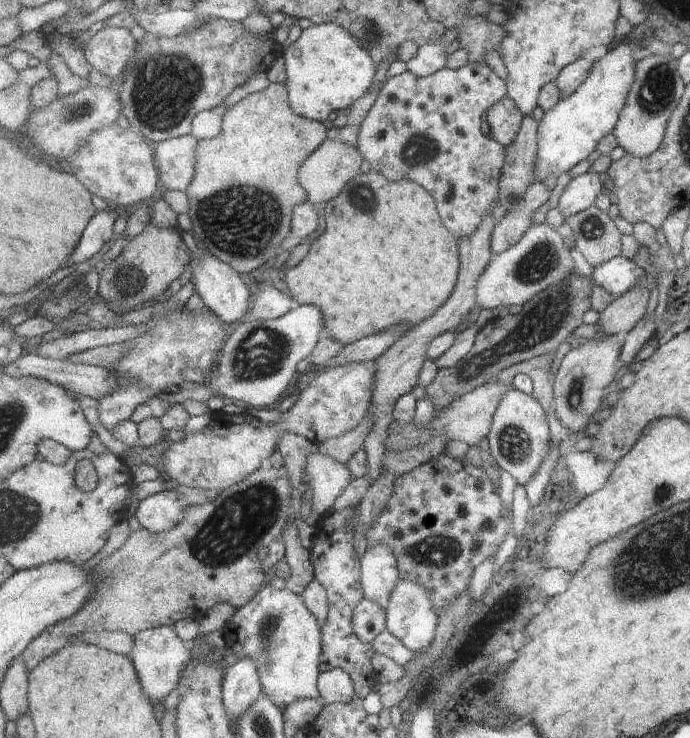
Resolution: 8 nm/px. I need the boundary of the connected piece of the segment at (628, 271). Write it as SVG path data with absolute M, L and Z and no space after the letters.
M620 255L594 266L592 272L592 278L598 282L598 286L609 290L616 297L629 292L637 284L639 276L643 276L643 270Z

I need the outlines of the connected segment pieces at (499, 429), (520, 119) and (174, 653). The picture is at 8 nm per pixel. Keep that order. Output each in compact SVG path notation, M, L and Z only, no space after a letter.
M519 389L509 390L496 410L492 431L487 438L490 452L498 466L523 486L534 481L539 466L554 447L551 441L552 435L549 434L547 415L533 395L521 392Z
M507 96L495 106L491 106L486 114L490 126L489 136L505 148L509 148L517 140L524 123L524 116L517 103Z
M160 626L140 632L135 637L135 650L130 656L145 690L145 696L153 702L153 706L157 702L163 703L165 698L177 689L181 674L192 658L190 645L179 638L172 626Z

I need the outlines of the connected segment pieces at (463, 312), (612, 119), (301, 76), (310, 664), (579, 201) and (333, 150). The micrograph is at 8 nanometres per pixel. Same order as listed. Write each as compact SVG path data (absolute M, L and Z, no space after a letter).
M487 214L485 220L481 222L481 226L477 228L477 232L469 238L463 238L459 241L460 245L460 275L455 287L455 292L451 298L445 302L433 318L429 318L411 328L405 336L401 336L399 342L395 342L389 350L385 350L385 354L381 354L377 358L377 372L374 372L373 380L373 398L371 398L371 407L368 415L373 416L373 430L369 432L369 436L365 438L364 451L367 454L368 472L367 478L374 483L382 472L381 456L387 452L385 440L389 436L391 423L393 420L393 410L399 399L415 390L415 386L419 384L419 376L421 376L421 368L423 362L427 360L427 352L429 346L435 338L443 333L449 332L457 328L461 322L469 316L469 312L479 304L477 302L477 284L479 278L483 276L483 272L493 260L495 255L491 250L491 236L495 230L497 222L493 218L493 214Z
M627 40L627 42L617 44L615 48L593 64L589 78L581 84L573 96L561 99L555 108L551 108L549 112L544 113L544 117L540 122L540 131L538 132L537 176L539 176L539 179L553 176L553 174L558 177L560 174L569 172L571 168L575 168L575 166L587 160L597 150L599 143L605 136L613 133L615 126L619 122L620 111L623 110L624 104L627 102L628 92L631 90L632 82L635 78L637 61L633 58L634 50L642 46L644 46L643 42L636 42L635 40Z
M338 24L315 25L302 29L300 37L284 50L286 85L293 112L301 118L327 122L331 112L346 112L367 94L375 82L377 67L371 54L356 36Z
M267 584L249 604L236 610L223 631L226 647L237 660L251 658L257 664L263 686L262 696L267 696L277 708L285 710L299 699L321 696L318 679L323 631L303 596L293 594L288 588L279 590Z
M590 172L569 182L557 204L564 220L569 220L571 216L577 216L579 212L585 212L595 205L597 198L603 192L603 184L607 183L601 182L599 174Z
M327 139L300 168L299 180L307 190L310 202L317 206L337 198L345 190L345 186L361 173L363 158L360 149Z

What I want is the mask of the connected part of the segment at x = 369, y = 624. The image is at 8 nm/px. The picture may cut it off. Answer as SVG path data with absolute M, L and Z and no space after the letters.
M364 598L355 609L353 626L355 634L361 642L373 644L377 636L388 629L386 608L381 608L375 600Z

